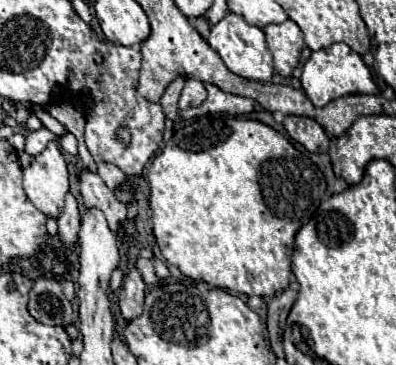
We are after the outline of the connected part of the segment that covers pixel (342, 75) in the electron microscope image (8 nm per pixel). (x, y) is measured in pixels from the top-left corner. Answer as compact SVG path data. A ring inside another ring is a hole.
M333 44L325 50L313 52L303 66L301 86L305 96L313 102L315 108L323 108L327 102L349 94L379 94L371 70L365 66L363 58L357 52L353 52L347 44Z

